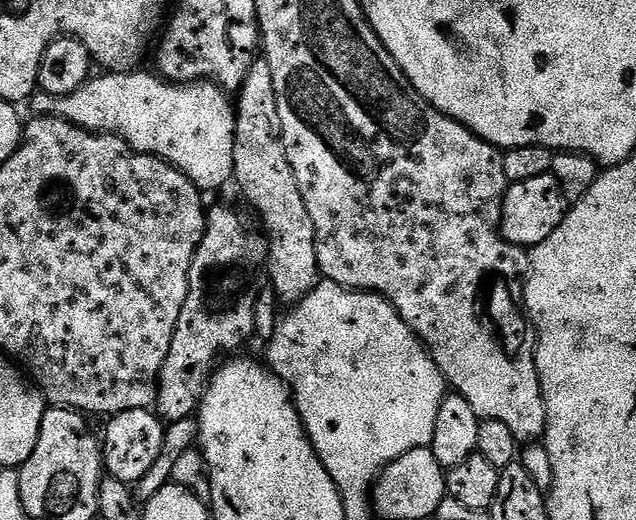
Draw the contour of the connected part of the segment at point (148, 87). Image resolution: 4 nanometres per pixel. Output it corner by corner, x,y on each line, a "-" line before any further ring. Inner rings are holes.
102,73
102,78
90,77
88,82
67,96
51,96
34,93
31,99
33,114
66,118
71,124
92,130
95,134
114,134
140,154
150,154
170,162
176,170
181,170
202,192
221,190
233,182
233,157
235,156
235,128
237,112
230,95
214,82
170,82
156,73
141,74

